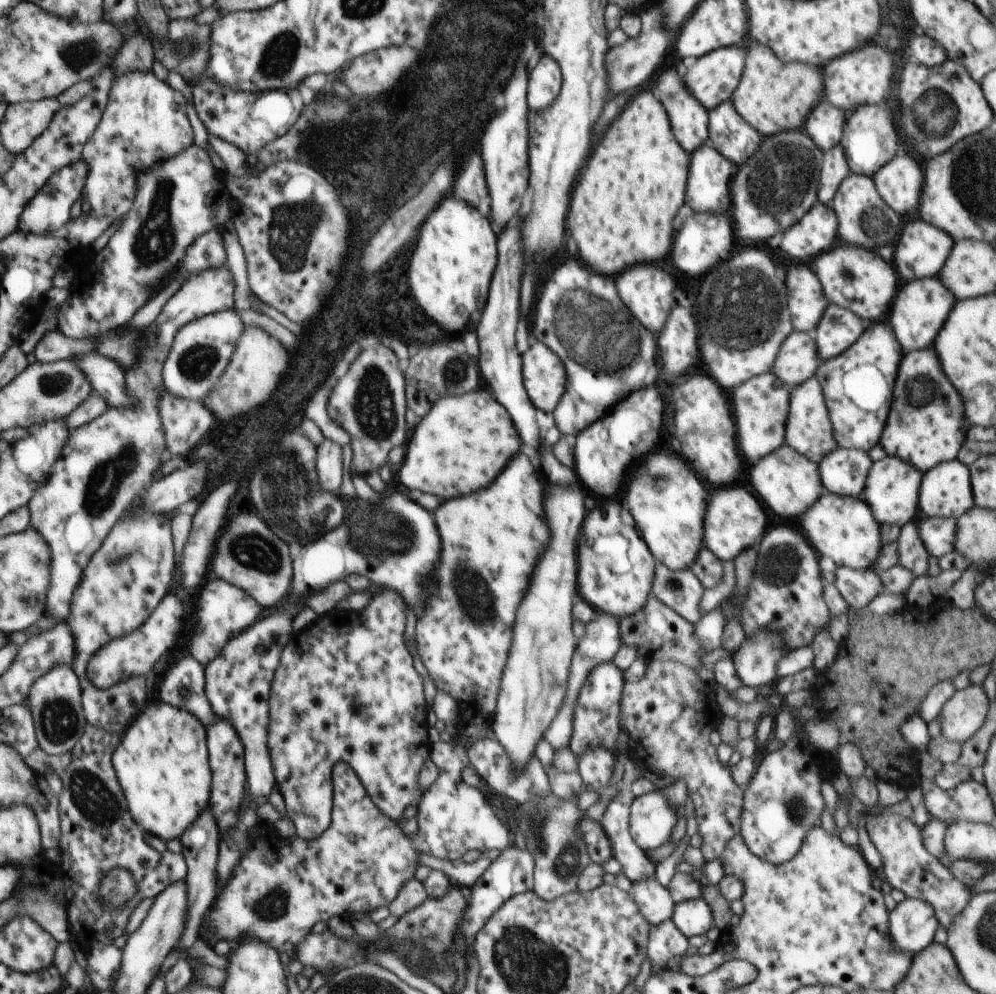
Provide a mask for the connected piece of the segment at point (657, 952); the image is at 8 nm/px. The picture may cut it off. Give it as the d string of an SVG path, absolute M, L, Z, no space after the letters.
M672 920L651 925L648 932L648 958L656 972L668 968L668 961L675 956L682 956L688 950L688 938L676 928Z

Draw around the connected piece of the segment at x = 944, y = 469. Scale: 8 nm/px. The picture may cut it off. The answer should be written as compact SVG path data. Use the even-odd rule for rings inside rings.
M957 458L924 473L919 507L926 516L958 518L974 506L969 467Z

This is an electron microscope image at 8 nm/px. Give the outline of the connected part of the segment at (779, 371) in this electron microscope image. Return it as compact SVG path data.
M793 330L782 342L771 371L781 383L794 388L814 377L821 363L813 333Z

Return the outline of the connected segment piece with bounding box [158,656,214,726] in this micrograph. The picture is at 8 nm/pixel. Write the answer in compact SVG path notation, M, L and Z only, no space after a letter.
M182 656L166 668L158 682L158 698L188 708L204 726L214 722L214 712L204 694L204 668L190 656Z

